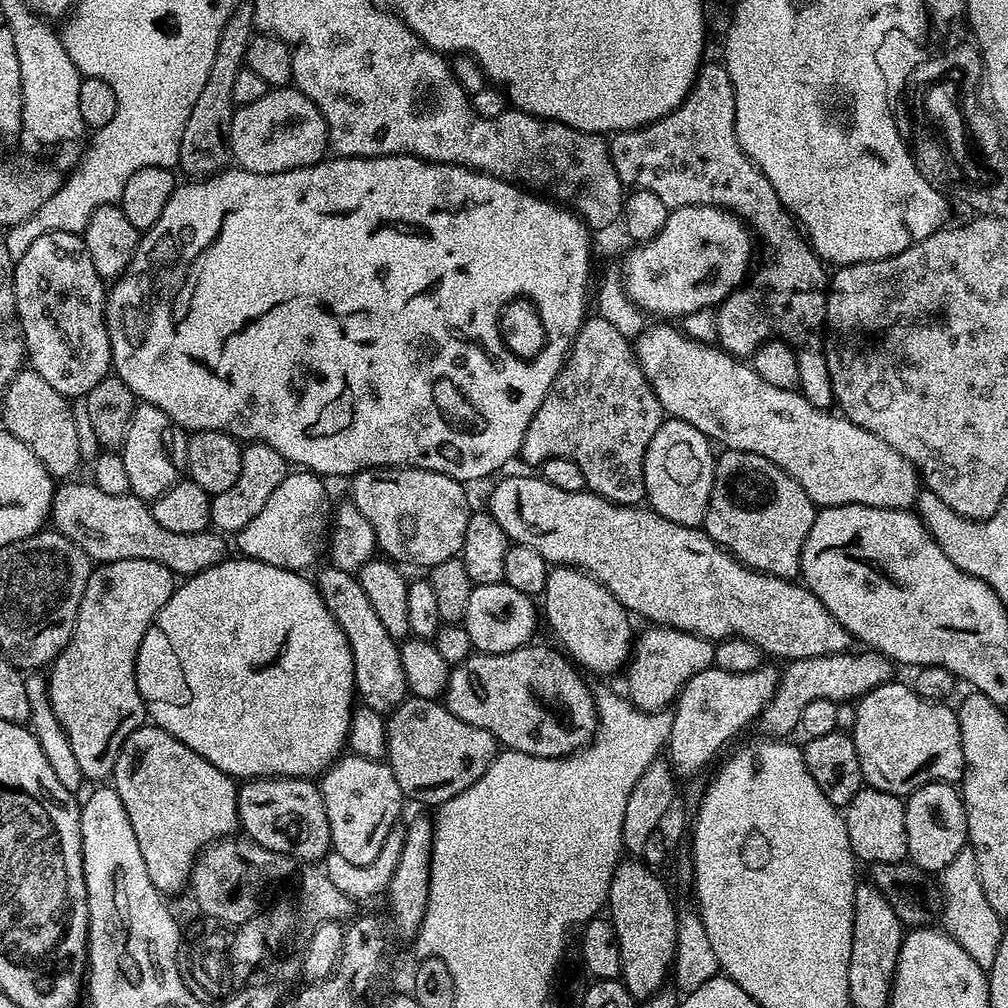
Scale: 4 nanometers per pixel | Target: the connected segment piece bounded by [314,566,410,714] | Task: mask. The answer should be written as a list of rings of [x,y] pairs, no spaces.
[[[331,566],[325,569],[320,577],[315,577],[314,583],[326,610],[330,610],[342,634],[346,634],[346,642],[354,658],[357,697],[362,701],[363,707],[391,714],[410,695],[406,674],[402,670],[400,644],[393,636],[386,634],[386,626],[382,626],[374,606],[370,606],[370,598],[366,598],[366,590],[362,590],[359,579],[353,573]]]

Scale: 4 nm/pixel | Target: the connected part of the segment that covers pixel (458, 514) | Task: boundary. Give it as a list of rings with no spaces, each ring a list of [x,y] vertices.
[[[378,468],[367,472],[357,472],[351,477],[352,495],[350,500],[356,505],[373,527],[379,551],[387,559],[404,564],[425,564],[455,560],[463,553],[466,526],[470,515],[465,485],[446,474],[421,468]]]

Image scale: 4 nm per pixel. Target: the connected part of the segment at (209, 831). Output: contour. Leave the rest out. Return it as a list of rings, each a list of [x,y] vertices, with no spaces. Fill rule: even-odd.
[[[142,726],[138,730],[134,730],[134,734],[130,734],[130,738],[126,738],[126,742],[120,748],[110,780],[116,789],[118,798],[122,798],[122,806],[126,806],[126,814],[130,817],[130,826],[134,826],[134,838],[138,838],[138,850],[142,850],[142,862],[146,862],[146,874],[150,874],[150,882],[154,882],[154,886],[161,894],[180,892],[183,888],[185,891],[189,887],[189,876],[192,872],[192,867],[195,866],[198,855],[209,844],[231,837],[233,835],[231,832],[240,828],[238,798],[236,797],[238,791],[237,781],[233,777],[227,776],[218,766],[214,766],[211,760],[202,758],[197,752],[190,750],[190,746],[184,744],[180,737],[172,736],[162,728]]]

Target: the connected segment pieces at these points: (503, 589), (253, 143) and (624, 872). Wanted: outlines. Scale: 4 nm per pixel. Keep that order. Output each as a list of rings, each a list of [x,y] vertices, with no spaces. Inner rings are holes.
[[[503,582],[499,584],[477,584],[470,594],[469,604],[466,605],[466,614],[462,626],[466,630],[466,634],[470,634],[470,642],[477,653],[506,654],[533,643],[535,636],[532,635],[536,632],[536,612],[538,616],[537,601],[531,596],[514,590],[514,586]]]
[[[295,86],[273,87],[256,101],[239,105],[232,113],[228,146],[231,159],[247,172],[285,172],[291,168],[319,164],[325,159],[330,148],[328,127],[318,106],[310,98],[303,96],[300,89]]]
[[[621,859],[613,872],[606,905],[620,947],[619,979],[623,980],[630,995],[640,1002],[665,987],[664,979],[667,976],[669,979],[676,959],[678,909],[667,886],[654,873],[639,859]]]

